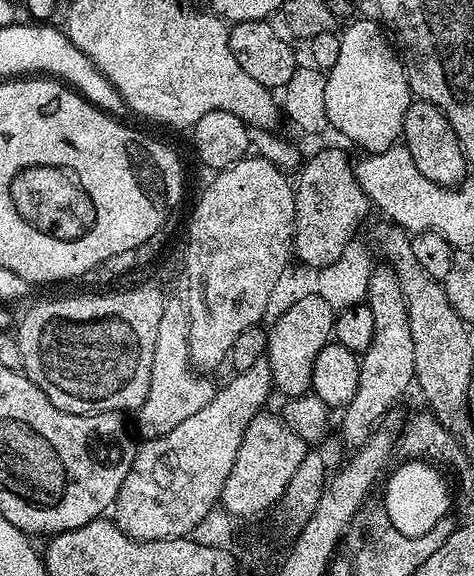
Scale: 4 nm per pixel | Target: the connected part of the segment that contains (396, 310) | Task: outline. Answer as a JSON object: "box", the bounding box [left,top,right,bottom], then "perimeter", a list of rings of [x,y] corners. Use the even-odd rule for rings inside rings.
{"box":[340,265,416,449],"perimeter":[[[387,265],[373,270],[368,286],[367,305],[374,316],[374,337],[370,345],[359,356],[358,393],[343,408],[340,431],[352,449],[360,448],[381,426],[380,414],[413,386],[416,378],[414,369],[414,336],[410,333],[410,321],[406,309],[406,297],[402,295],[398,277]]]}

